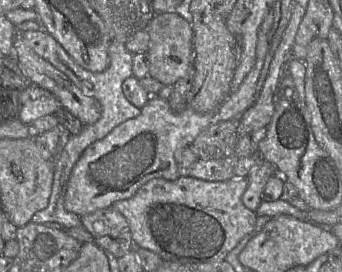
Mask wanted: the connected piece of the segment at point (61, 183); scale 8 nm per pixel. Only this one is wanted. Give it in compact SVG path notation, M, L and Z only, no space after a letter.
M47 34L47 47L43 58L63 72L83 92L83 94L95 98L101 105L102 114L95 123L84 125L82 131L78 135L71 135L60 155L55 159L54 177L49 203L45 209L37 211L33 215L31 221L34 223L43 224L46 222L56 222L60 224L63 229L83 226L81 216L69 212L64 208L67 184L74 165L88 146L107 136L118 125L137 117L141 113L141 109L131 104L122 91L122 83L127 78L133 76L133 54L126 49L125 44L111 42L108 47L108 55L110 58L108 68L103 72L91 72L76 63L57 39L51 34Z

